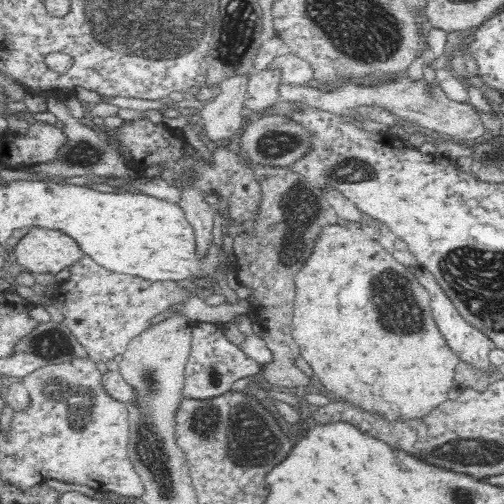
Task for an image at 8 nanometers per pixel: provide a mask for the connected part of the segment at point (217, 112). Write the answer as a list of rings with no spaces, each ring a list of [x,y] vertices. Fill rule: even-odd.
[[[237,75],[220,85],[221,92],[206,103],[200,111],[199,123],[204,126],[204,134],[210,142],[233,139],[242,130],[247,120],[242,116],[246,75]]]

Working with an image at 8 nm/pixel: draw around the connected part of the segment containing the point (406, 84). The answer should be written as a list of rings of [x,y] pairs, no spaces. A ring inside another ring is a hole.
[[[406,75],[400,80],[388,84],[376,86],[356,86],[346,82],[339,82],[332,90],[325,91],[320,86],[304,84],[300,86],[290,86],[281,83],[278,86],[278,95],[283,105],[302,103],[303,106],[316,107],[320,110],[338,114],[342,119],[348,120],[344,116],[345,110],[368,106],[382,106],[386,110],[402,117],[402,119],[416,120],[419,126],[447,134],[455,140],[481,140],[486,127],[480,118],[480,112],[470,101],[457,102],[450,99],[445,93],[445,87],[435,79],[432,84],[427,85],[425,80],[414,82]]]

